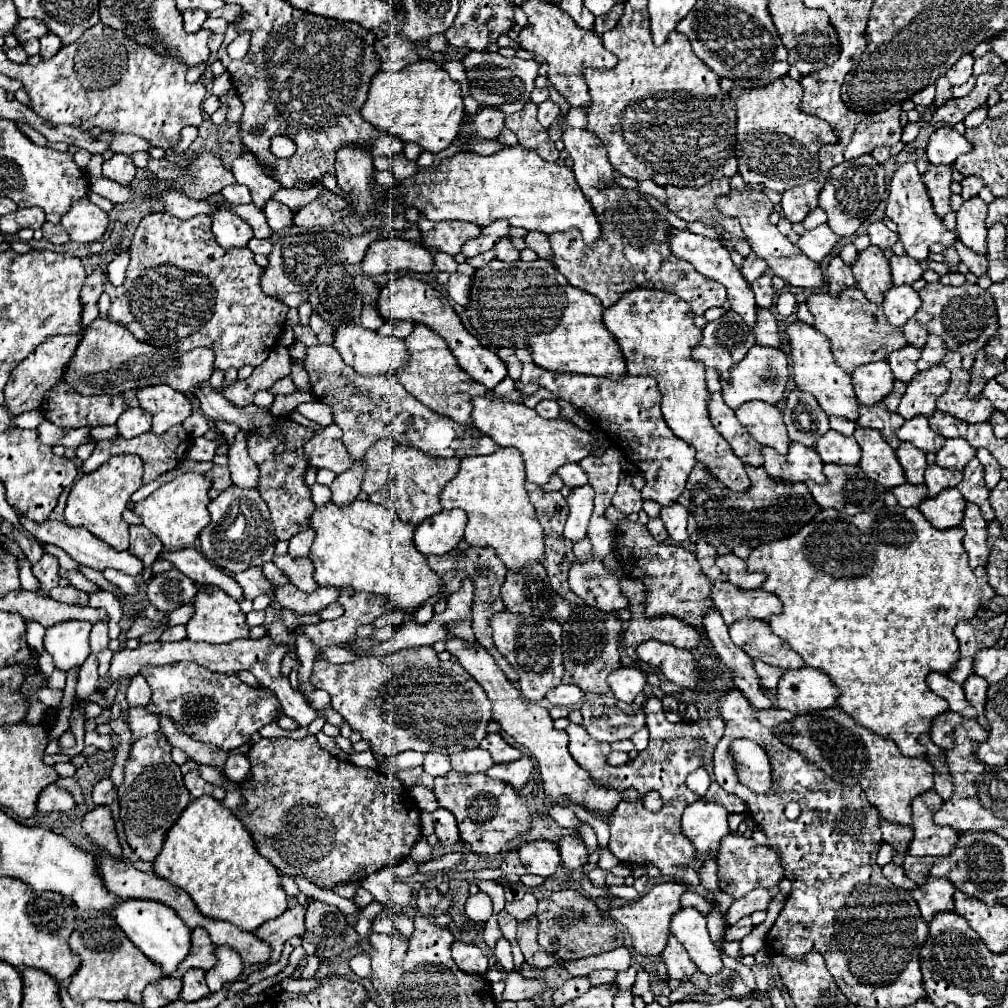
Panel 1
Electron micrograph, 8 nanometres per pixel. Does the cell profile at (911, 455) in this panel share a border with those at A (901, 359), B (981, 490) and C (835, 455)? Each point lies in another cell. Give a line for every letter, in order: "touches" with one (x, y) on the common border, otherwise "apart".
A: apart
B: apart
C: apart

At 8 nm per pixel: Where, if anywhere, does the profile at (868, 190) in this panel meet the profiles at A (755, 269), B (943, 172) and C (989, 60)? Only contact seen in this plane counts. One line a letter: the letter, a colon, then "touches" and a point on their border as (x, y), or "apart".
A: apart
B: apart
C: apart

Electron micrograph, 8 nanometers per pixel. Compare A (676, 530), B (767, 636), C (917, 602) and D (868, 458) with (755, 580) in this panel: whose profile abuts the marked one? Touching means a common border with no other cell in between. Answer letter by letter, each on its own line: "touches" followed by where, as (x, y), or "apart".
A: apart
B: apart
C: touches (754, 572)
D: apart

